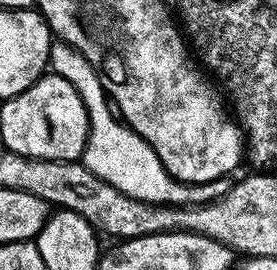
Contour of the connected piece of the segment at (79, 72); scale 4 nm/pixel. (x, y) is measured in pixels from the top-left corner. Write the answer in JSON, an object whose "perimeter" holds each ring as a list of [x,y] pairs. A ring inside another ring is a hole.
{"perimeter":[[[54,40],[49,47],[48,68],[67,79],[67,83],[71,83],[75,91],[79,91],[87,107],[89,138],[85,144],[83,163],[92,173],[99,175],[99,179],[111,183],[111,187],[135,199],[150,201],[153,205],[202,205],[205,201],[214,201],[229,190],[229,177],[221,177],[217,181],[202,185],[186,185],[184,181],[176,181],[169,176],[163,163],[159,163],[159,155],[155,155],[153,148],[124,121],[107,111],[107,94],[101,86],[97,72],[87,63],[73,65],[73,57],[75,58],[75,50],[66,41]]]}

